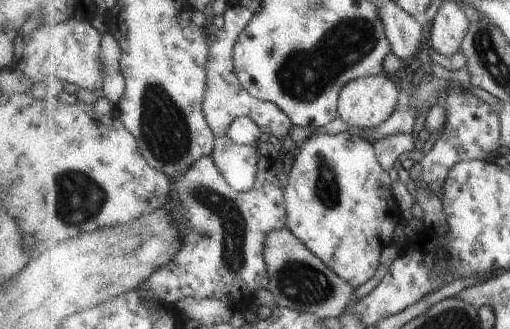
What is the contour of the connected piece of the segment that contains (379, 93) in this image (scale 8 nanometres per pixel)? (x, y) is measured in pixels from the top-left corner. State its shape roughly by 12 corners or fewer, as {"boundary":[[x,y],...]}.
{"boundary":[[362,77],[342,89],[338,115],[373,129],[394,113],[393,78]]}

